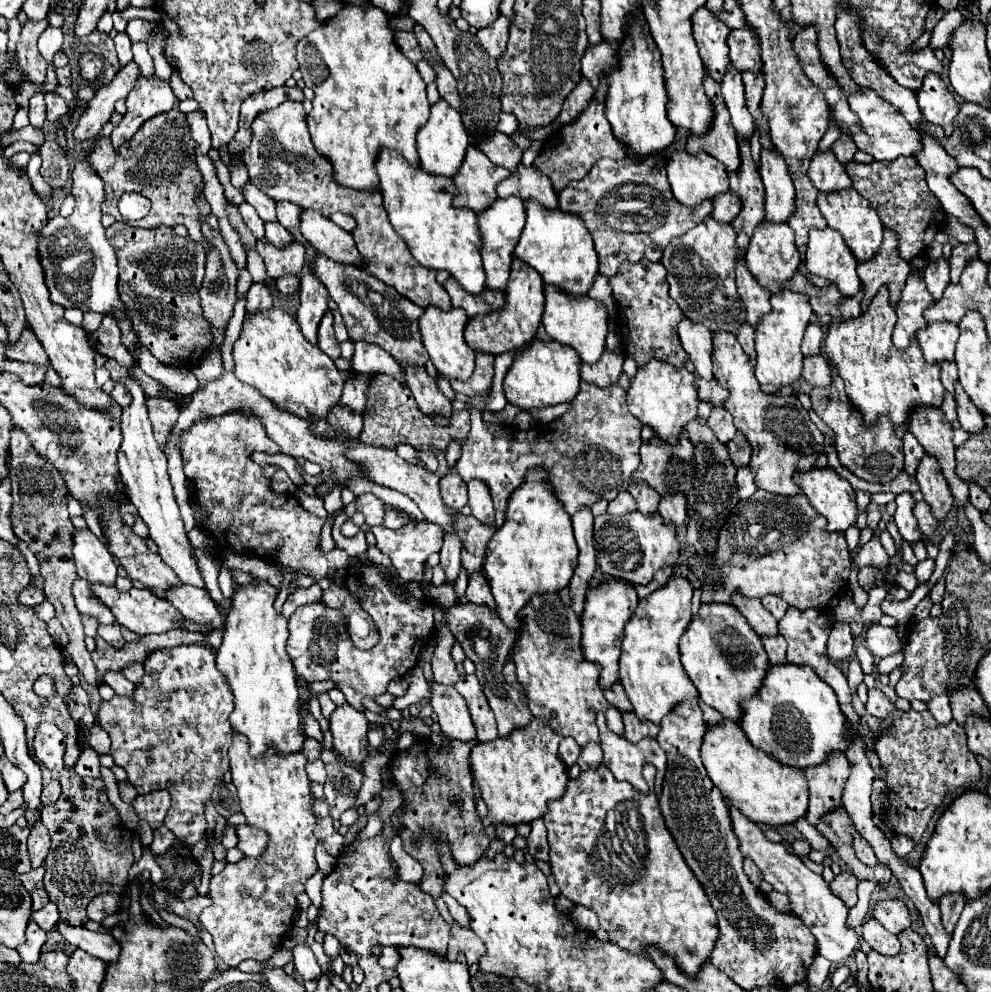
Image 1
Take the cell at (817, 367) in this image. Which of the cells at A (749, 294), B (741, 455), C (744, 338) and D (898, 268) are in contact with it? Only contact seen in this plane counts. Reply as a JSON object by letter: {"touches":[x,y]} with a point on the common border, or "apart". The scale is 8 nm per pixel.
{"A":"apart","B":"apart","C":"apart","D":"apart"}

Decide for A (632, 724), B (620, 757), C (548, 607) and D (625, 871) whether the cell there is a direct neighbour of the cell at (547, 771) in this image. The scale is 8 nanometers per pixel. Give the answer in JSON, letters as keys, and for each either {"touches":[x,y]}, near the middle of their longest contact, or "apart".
{"A":"apart","B":"apart","C":{"touches":[548,726]},"D":{"touches":[556,799]}}

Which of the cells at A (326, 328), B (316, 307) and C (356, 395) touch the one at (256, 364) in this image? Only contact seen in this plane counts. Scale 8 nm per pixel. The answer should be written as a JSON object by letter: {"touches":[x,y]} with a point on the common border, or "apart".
{"A":{"touches":[323,352]},"B":{"touches":[302,333]},"C":{"touches":[342,393]}}

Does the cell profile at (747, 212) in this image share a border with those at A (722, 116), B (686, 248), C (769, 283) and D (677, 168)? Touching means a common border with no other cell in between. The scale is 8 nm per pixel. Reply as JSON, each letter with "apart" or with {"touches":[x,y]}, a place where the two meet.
{"A":{"touches":[740,158]},"B":{"touches":[732,227]},"C":{"touches":[755,228]},"D":{"touches":[728,181]}}

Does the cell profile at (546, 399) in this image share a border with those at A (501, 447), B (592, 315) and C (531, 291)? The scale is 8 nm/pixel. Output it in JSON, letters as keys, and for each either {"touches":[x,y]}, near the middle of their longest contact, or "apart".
{"A":{"touches":[505,377]},"B":{"touches":[571,347]},"C":{"touches":[526,345]}}

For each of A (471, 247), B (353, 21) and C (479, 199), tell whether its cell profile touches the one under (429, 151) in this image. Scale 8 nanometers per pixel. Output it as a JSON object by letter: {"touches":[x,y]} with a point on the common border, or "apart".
{"A":{"touches":[435,174]},"B":{"touches":[417,134]},"C":{"touches":[462,163]}}

